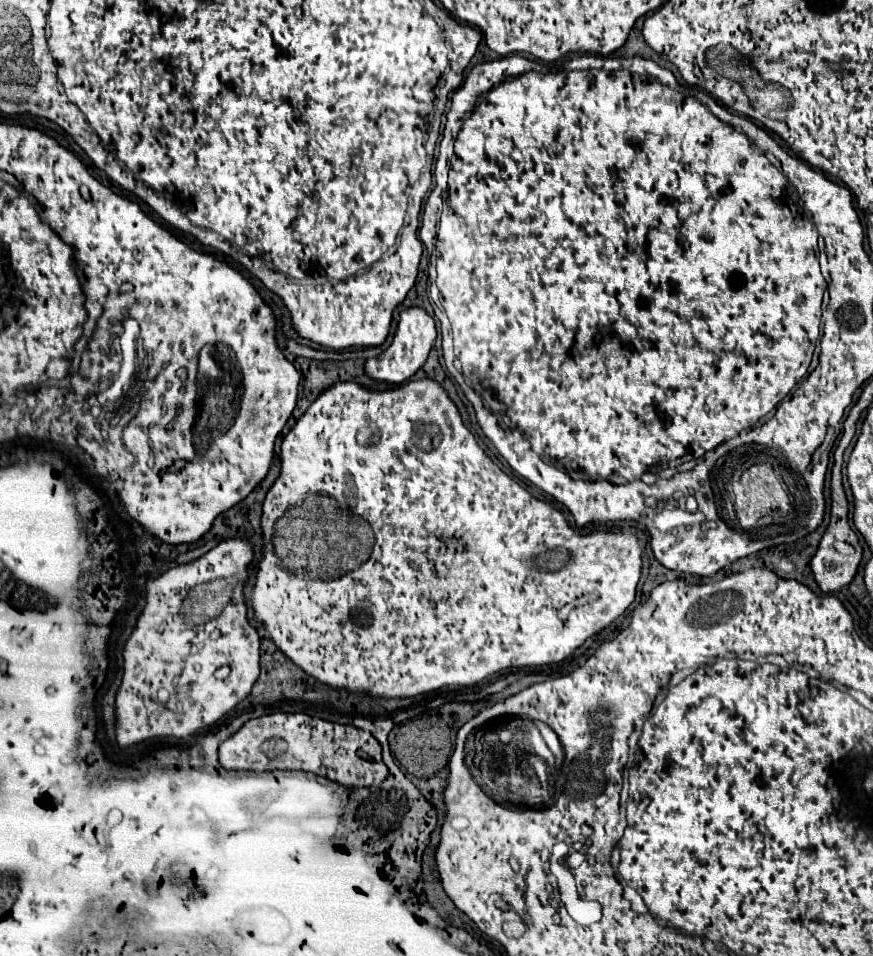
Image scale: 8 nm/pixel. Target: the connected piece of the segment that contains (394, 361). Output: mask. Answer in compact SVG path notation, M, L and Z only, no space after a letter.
M407 308L401 312L401 320L397 326L397 334L393 338L393 344L377 358L369 358L365 362L365 374L381 384L387 386L399 386L405 380L409 380L427 360L429 350L433 348L437 338L437 330L435 330L435 322L433 318L423 310L423 308Z

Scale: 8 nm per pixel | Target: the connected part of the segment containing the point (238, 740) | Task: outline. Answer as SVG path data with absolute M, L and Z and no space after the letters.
M277 712L247 720L239 732L219 746L219 762L227 770L307 770L353 788L379 784L389 774L381 760L381 746L371 732L303 712Z

